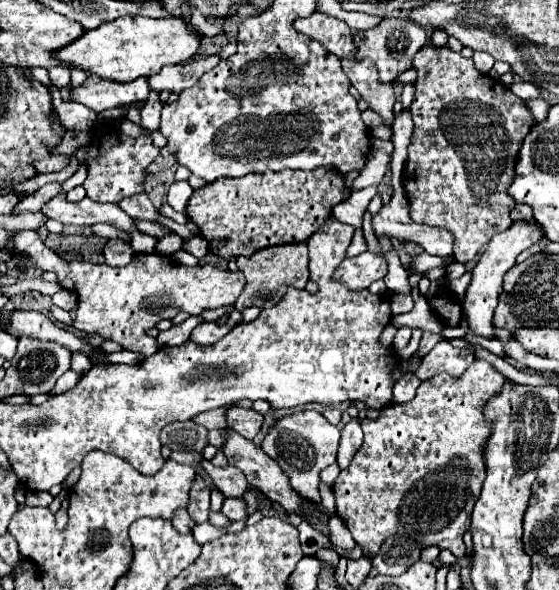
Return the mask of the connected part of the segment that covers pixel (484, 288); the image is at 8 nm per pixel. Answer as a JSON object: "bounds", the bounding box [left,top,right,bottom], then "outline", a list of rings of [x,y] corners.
{"bounds":[462,221,542,339],"outline":[[[516,221],[508,231],[502,231],[498,235],[494,235],[494,239],[490,239],[486,251],[480,261],[474,265],[472,269],[472,283],[468,285],[464,297],[462,297],[462,311],[464,311],[464,319],[468,323],[468,331],[474,335],[480,335],[484,339],[496,339],[494,337],[494,309],[498,305],[498,295],[502,293],[502,279],[506,275],[506,271],[516,263],[516,257],[528,249],[532,243],[536,243],[542,237],[542,233],[526,223],[526,221]]]}

